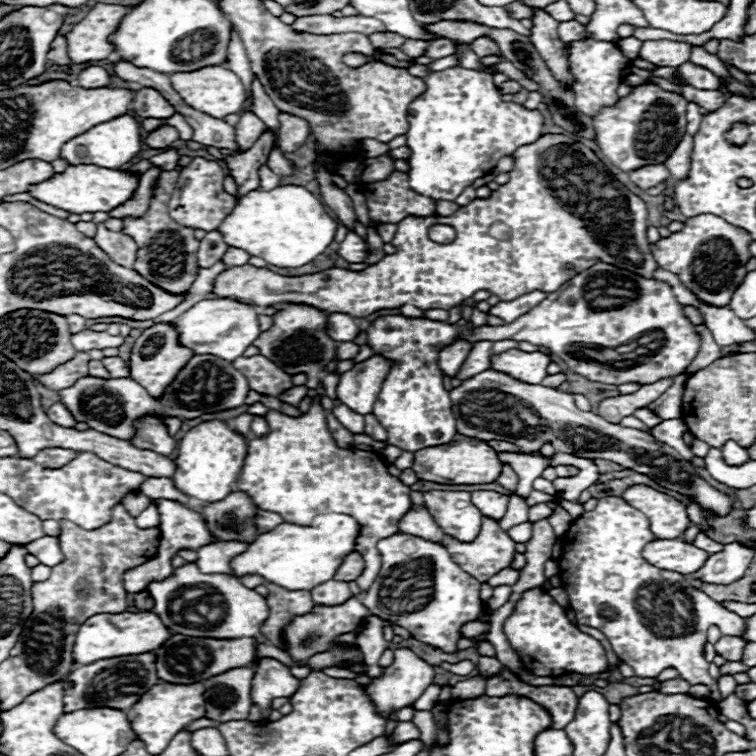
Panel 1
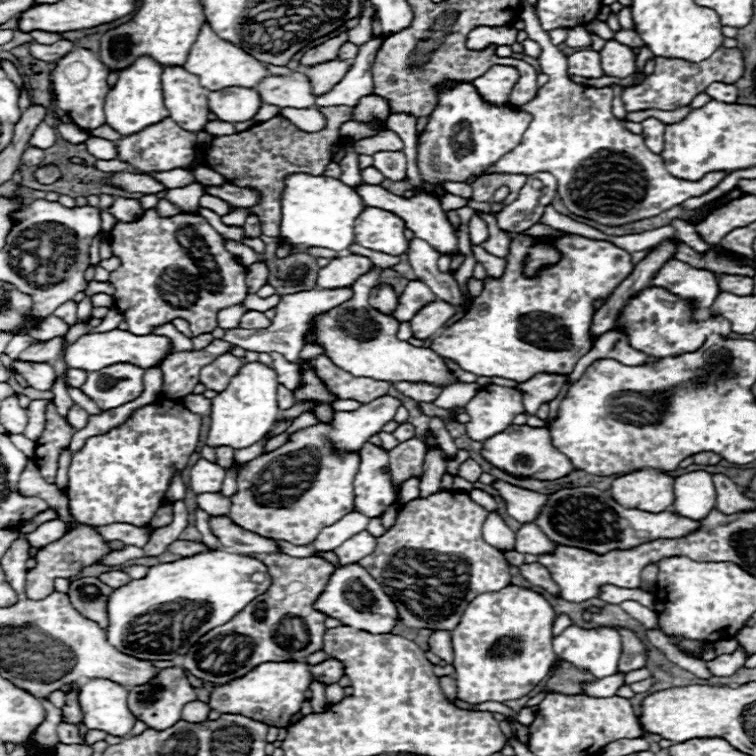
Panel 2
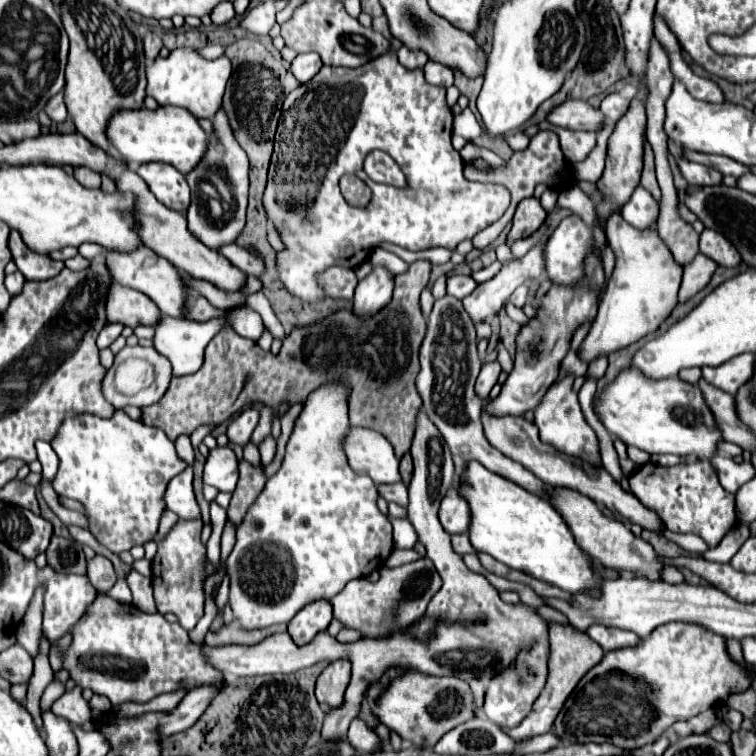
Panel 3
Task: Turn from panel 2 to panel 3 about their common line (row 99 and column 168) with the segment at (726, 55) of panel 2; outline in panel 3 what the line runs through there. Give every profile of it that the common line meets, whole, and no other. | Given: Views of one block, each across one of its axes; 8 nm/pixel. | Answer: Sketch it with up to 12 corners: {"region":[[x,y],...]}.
{"region":[[96,596],[64,656],[114,706],[220,690],[180,624]]}

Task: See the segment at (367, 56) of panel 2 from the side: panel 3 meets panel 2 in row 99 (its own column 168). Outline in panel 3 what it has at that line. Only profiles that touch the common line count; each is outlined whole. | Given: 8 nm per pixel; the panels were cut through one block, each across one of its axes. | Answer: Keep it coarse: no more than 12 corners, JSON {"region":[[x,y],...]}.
{"region":[[160,318],[154,348],[174,376],[202,366],[206,344],[224,318]]}

